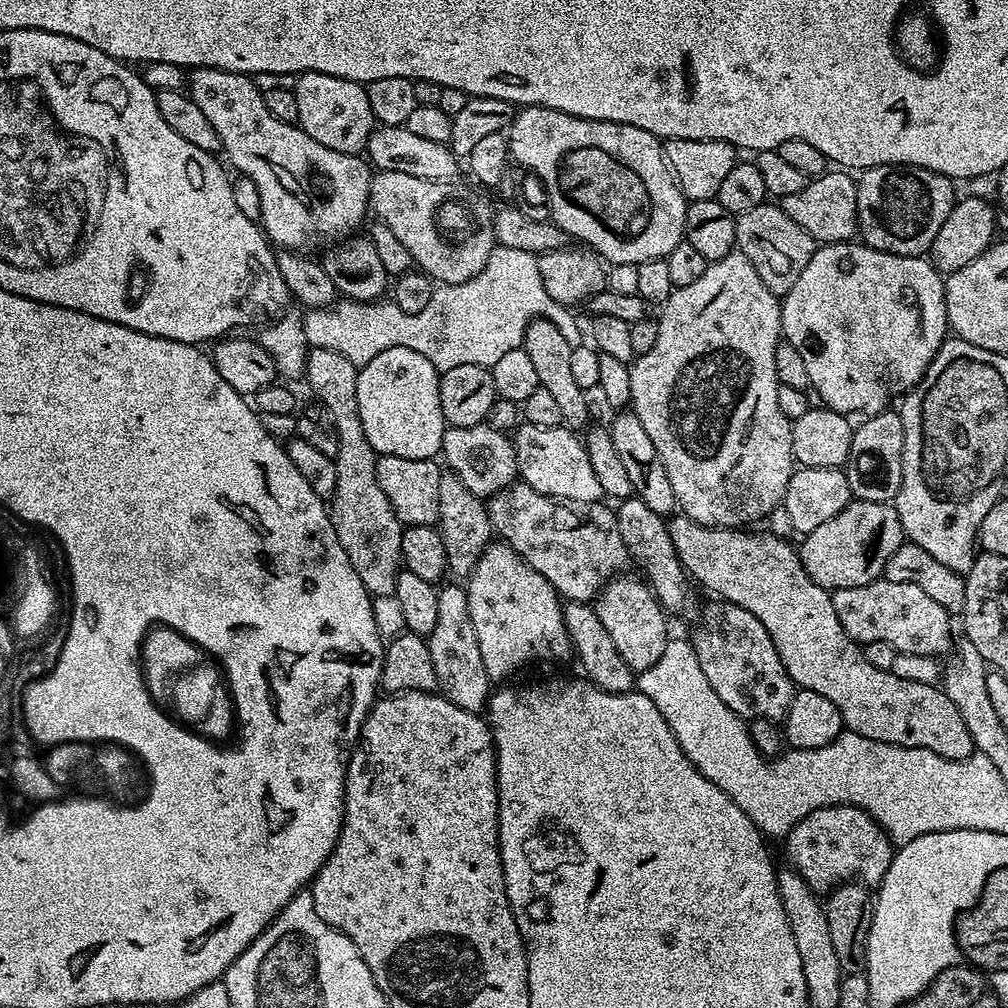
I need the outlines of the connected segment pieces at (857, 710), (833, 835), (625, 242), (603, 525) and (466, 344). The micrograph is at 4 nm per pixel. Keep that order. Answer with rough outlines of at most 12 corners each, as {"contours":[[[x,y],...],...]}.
{"contours":[[[667,521],[685,573],[770,634],[847,731],[947,760],[937,685],[866,662],[787,539]],[[854,804],[819,808],[786,837],[813,892],[879,885],[888,833]],[[524,106],[513,161],[609,265],[662,260],[689,201],[661,137]],[[531,483],[487,497],[495,535],[565,601],[595,601],[630,557],[615,511],[548,517]],[[493,247],[484,269],[406,314],[403,348],[440,372],[490,366],[526,326],[580,328],[533,253]]]}

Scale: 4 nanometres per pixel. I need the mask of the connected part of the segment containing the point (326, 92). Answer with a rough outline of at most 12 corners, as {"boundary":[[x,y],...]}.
{"boundary":[[321,72],[295,77],[296,124],[360,154],[378,121],[369,89]]}

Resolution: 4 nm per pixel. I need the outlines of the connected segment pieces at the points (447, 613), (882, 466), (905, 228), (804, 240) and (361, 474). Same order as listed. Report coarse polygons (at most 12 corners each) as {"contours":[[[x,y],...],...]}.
{"contours":[[[445,583],[427,636],[439,695],[467,712],[488,707],[468,593]],[[899,411],[855,425],[842,471],[853,497],[887,504],[902,482]],[[915,164],[859,173],[858,236],[923,257],[953,181]],[[772,202],[736,217],[736,248],[778,298],[818,242]],[[312,348],[303,379],[332,415],[334,534],[362,586],[391,596],[404,528],[362,430],[356,373]]]}

